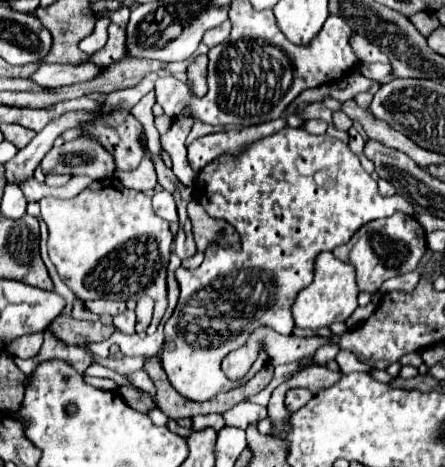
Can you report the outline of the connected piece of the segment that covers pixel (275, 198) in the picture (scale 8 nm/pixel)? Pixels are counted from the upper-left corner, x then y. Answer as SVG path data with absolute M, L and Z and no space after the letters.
M285 127L285 129L281 129L279 133L275 133L275 135L271 135L271 137L265 137L263 141L257 141L257 143L249 145L237 159L233 159L233 157L219 157L219 159L213 161L211 165L205 165L205 167L197 173L197 177L195 177L193 191L195 191L195 201L203 205L203 209L207 211L209 217L213 217L213 219L225 219L229 225L233 225L233 227L237 229L237 233L239 233L239 237L241 237L241 249L221 247L221 245L217 245L217 243L211 243L211 245L205 249L205 259L203 259L203 263L201 263L197 269L179 267L179 269L175 271L175 279L177 279L177 283L179 283L179 301L177 301L177 307L175 307L173 315L171 315L171 317L167 319L167 323L165 323L165 343L163 343L161 365L163 365L163 371L167 373L171 385L173 385L183 397L187 397L187 399L191 399L191 401L207 401L207 397L211 399L211 397L215 397L217 393L225 393L225 391L229 391L229 389L235 389L235 387L247 383L247 381L267 363L267 353L261 351L259 357L257 357L257 361L253 363L253 367L249 369L249 373L247 373L241 381L229 381L229 379L225 377L225 373L221 371L221 361L227 357L227 353L231 353L233 349L241 347L241 345L247 341L247 337L249 337L257 327L263 327L263 325L265 325L265 327L271 327L271 329L275 329L275 331L281 331L281 329L277 329L277 327L281 327L281 325L295 325L295 323L293 323L293 315L291 315L291 305L293 305L297 293L313 281L313 263L315 263L315 257L317 257L319 253L323 253L323 251L333 251L335 247L345 245L345 243L353 237L353 233L355 233L357 229L361 229L361 227L363 227L365 223L369 223L369 221L375 221L375 219L381 219L381 217L389 217L389 215L393 215L395 211L413 215L413 205L411 205L405 197L401 197L401 195L393 195L393 197L383 197L383 195L379 195L379 191L377 191L377 181L371 179L371 175L363 169L359 157L349 149L347 143L343 143L343 141L339 141L339 139L327 135L327 133L325 133L325 135L311 135L311 133L307 133L305 129L291 129L291 127Z

